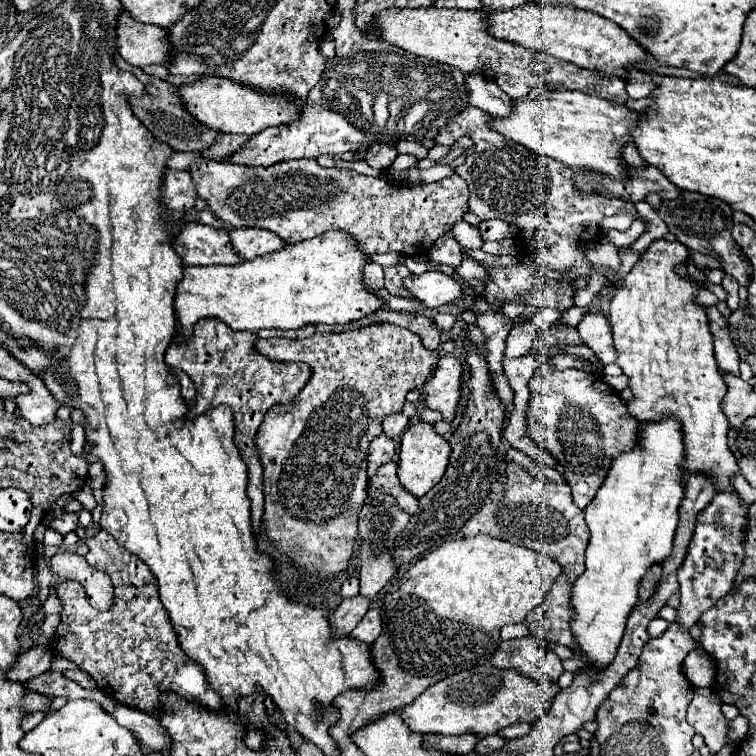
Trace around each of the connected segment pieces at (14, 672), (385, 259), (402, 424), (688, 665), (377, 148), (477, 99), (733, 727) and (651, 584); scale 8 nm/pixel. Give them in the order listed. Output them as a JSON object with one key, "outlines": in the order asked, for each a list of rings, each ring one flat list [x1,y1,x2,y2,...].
{"outlines":[[[35,647,29,651,21,651,21,655,17,655,17,661,7,671,7,679,17,681,17,683,27,683,29,679,45,673,49,669,51,659,53,657,49,655,47,647]],[[381,253,381,255,371,255,369,261,381,265,381,267,391,267,391,265,405,263,405,257,403,255,393,255,393,253]],[[393,413,393,415,387,415,381,423,383,427,383,435,387,435,389,439,395,439,399,437,409,425,409,419,403,415,403,413]],[[693,649,683,661,683,675,693,687,711,687,715,679,715,663,703,651]],[[373,145,367,153,367,163,373,167,373,169,379,169,379,171,385,171,387,167,393,165,397,157,397,151,393,145]],[[465,75,465,89,469,93,469,103,483,109,493,117,505,117,511,111,511,99,497,87,497,83,487,81,483,75]],[[737,717,737,719,733,719,731,721,731,725,729,725,729,731,727,731,727,743,725,745,737,745,743,737,745,737,745,733,747,733,747,729,749,729,749,725,747,725,747,719,745,717]],[[653,565,653,567,647,571,647,577,641,581,639,601,651,599,651,595,655,593,655,587,659,585,659,579,661,579,661,565]]]}

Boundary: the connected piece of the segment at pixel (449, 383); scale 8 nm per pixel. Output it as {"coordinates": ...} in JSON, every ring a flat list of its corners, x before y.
{"coordinates":[[443,355,423,389,425,407,439,411,447,423,453,421,455,407,461,397,461,373,461,361,453,355]]}

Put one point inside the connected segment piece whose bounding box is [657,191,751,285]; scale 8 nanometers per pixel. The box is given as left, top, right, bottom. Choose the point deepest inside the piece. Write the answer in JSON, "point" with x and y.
{"point":[703,224]}

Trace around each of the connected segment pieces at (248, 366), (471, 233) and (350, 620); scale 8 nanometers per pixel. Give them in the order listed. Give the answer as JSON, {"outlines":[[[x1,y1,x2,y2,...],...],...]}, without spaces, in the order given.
{"outlines":[[[201,319,195,323,193,337,187,341,173,341,165,353,165,363,185,371,191,381,195,383,197,397,195,403,189,407,187,417,193,419,203,415,205,411,227,405,233,411,235,421,235,435,233,441,239,449,241,459,249,471,249,485,247,497,251,499,251,521,253,521,253,535,257,537,261,531,261,515,263,515,263,491,261,491,261,463,257,459,257,451,253,449,253,439,257,427,261,425,265,413,275,405,285,405,295,399,301,387,309,381,309,367,305,363,273,363,267,361,263,355,253,351,255,335,249,331,231,331,219,319]],[[465,221,457,223,457,227,453,227,453,237,461,245,461,249,481,249,481,245,483,245,479,231]],[[361,595,353,597,353,599,343,599,343,603,329,615,331,633,335,637,349,635,359,625,359,621,367,613,367,609,369,609,369,601,361,599]]]}

